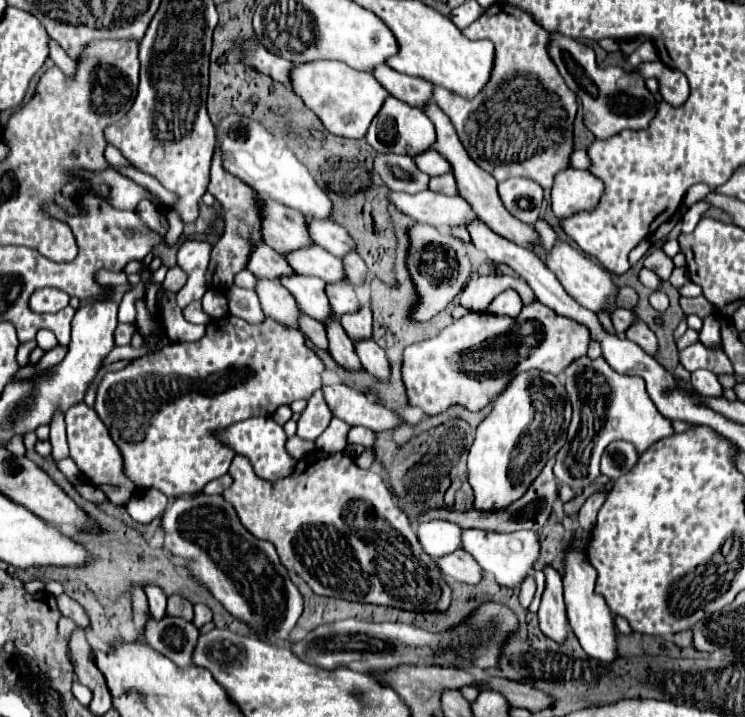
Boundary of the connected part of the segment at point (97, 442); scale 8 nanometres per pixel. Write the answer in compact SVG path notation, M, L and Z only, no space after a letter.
M76 403L66 411L66 433L68 433L68 445L70 445L70 459L78 465L82 475L90 481L90 485L102 489L110 502L123 506L134 495L134 483L124 475L122 469L122 455L114 441L108 435L106 425L100 421L96 411L88 407L86 403Z

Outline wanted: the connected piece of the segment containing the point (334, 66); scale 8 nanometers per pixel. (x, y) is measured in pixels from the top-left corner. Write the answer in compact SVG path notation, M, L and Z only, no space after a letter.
M338 61L294 63L290 71L290 83L292 91L300 95L304 105L314 111L314 115L318 115L326 131L348 139L362 139L366 135L370 121L388 97L386 89L374 79L372 73L354 71Z

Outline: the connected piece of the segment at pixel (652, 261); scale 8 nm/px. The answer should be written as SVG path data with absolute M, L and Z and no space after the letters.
M654 249L646 259L644 259L644 267L654 271L662 281L668 281L672 269L674 269L674 263L672 259L662 251L662 249Z

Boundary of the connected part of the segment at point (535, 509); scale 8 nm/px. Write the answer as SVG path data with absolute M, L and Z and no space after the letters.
M550 459L546 463L546 467L542 469L542 473L538 475L538 479L530 485L530 489L526 491L526 495L518 501L514 501L510 505L510 509L506 511L496 511L496 513L480 513L476 509L470 509L466 513L460 513L460 511L452 511L452 509L438 509L438 511L430 511L422 517L422 521L428 521L428 519L434 519L434 517L442 517L442 519L448 519L448 521L454 521L458 523L462 529L484 529L484 531L496 531L496 533L510 533L510 531L520 531L520 529L534 529L534 531L540 531L544 527L544 523L548 521L550 513L552 513L552 505L554 501L558 499L558 481L552 473L552 467L554 467L554 459Z

